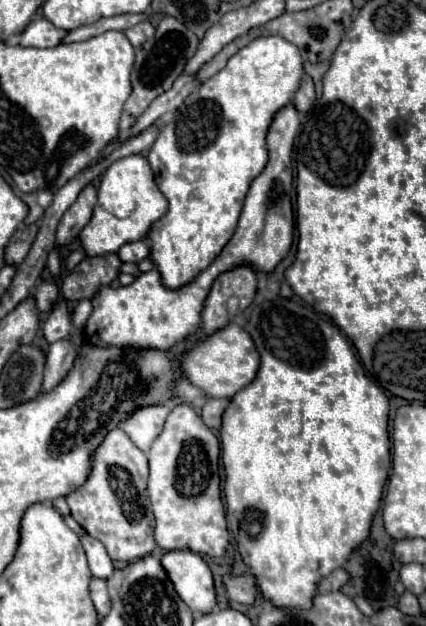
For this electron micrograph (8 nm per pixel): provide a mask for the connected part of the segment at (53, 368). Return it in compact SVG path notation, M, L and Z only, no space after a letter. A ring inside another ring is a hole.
M60 340L50 344L48 356L46 356L46 366L44 366L44 382L42 382L42 392L48 394L52 392L72 370L76 360L76 346L68 340Z

